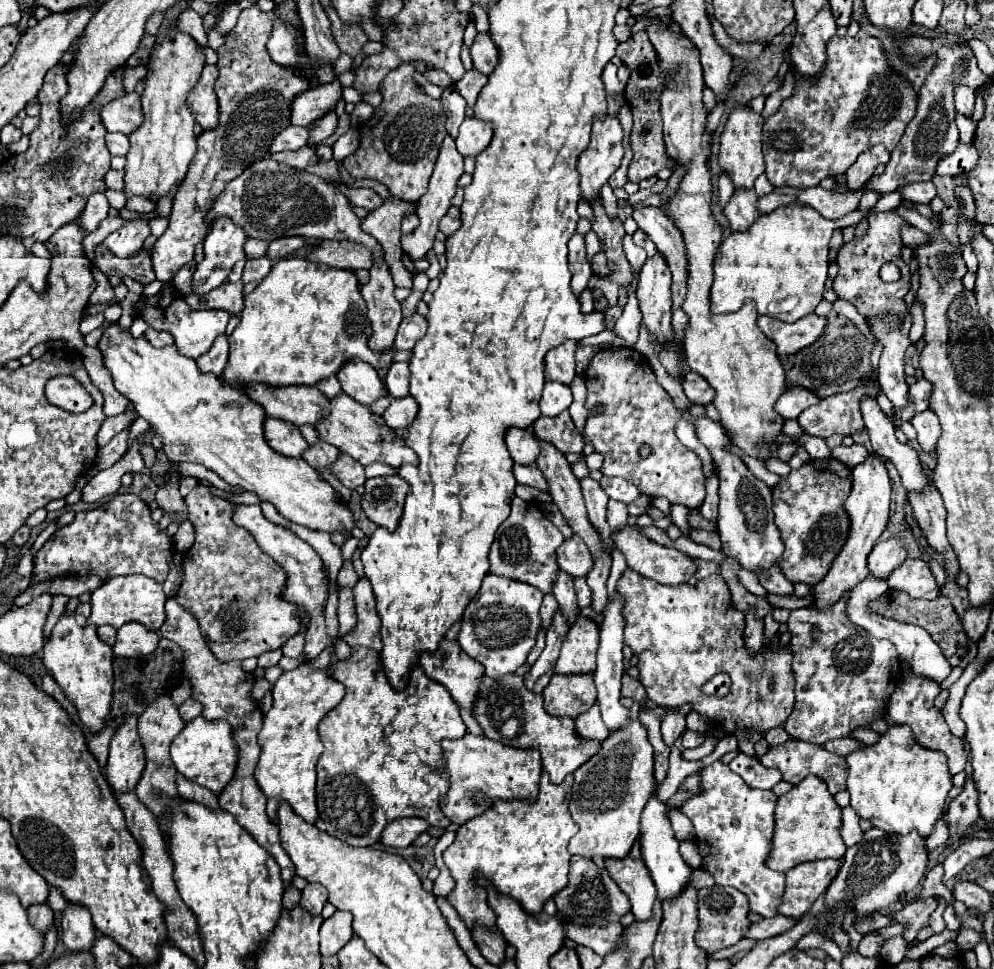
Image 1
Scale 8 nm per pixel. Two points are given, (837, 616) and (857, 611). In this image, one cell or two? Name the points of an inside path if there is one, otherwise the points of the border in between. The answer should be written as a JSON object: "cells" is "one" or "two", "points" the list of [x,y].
{"cells":"two","points":[[852,590],[847,606],[849,620],[853,624],[864,628],[871,636],[892,642],[897,649],[898,659],[902,661],[904,666]]}

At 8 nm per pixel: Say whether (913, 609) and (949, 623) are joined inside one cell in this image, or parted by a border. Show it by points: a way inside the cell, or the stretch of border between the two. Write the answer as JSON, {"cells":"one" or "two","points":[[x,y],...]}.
{"cells":"one","points":[[931,617]]}

